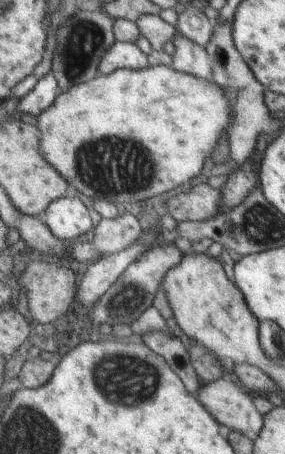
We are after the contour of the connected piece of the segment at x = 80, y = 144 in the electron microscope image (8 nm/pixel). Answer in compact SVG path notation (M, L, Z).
M160 64L156 66L148 66L146 69L117 69L108 75L98 75L90 81L74 85L65 92L59 91L54 103L42 111L37 117L38 131L40 137L40 155L68 181L73 191L80 191L86 197L97 197L106 201L116 203L120 207L133 207L143 204L143 201L155 202L160 195L174 190L175 187L181 187L184 183L192 183L194 177L200 175L200 171L204 167L207 157L210 157L221 137L228 137L228 129L230 129L230 121L232 121L232 107L230 107L230 99L226 97L226 93L220 89L220 85L216 85L213 79L200 79L194 75L184 74L176 71L171 66Z

